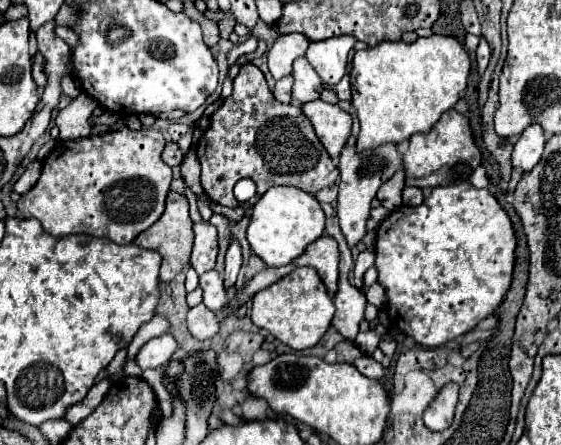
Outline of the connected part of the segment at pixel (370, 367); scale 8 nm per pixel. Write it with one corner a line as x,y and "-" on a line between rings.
363,355
363,357
355,359
353,365
355,365
365,377
371,377
371,379
383,379
383,365
377,363
371,355

